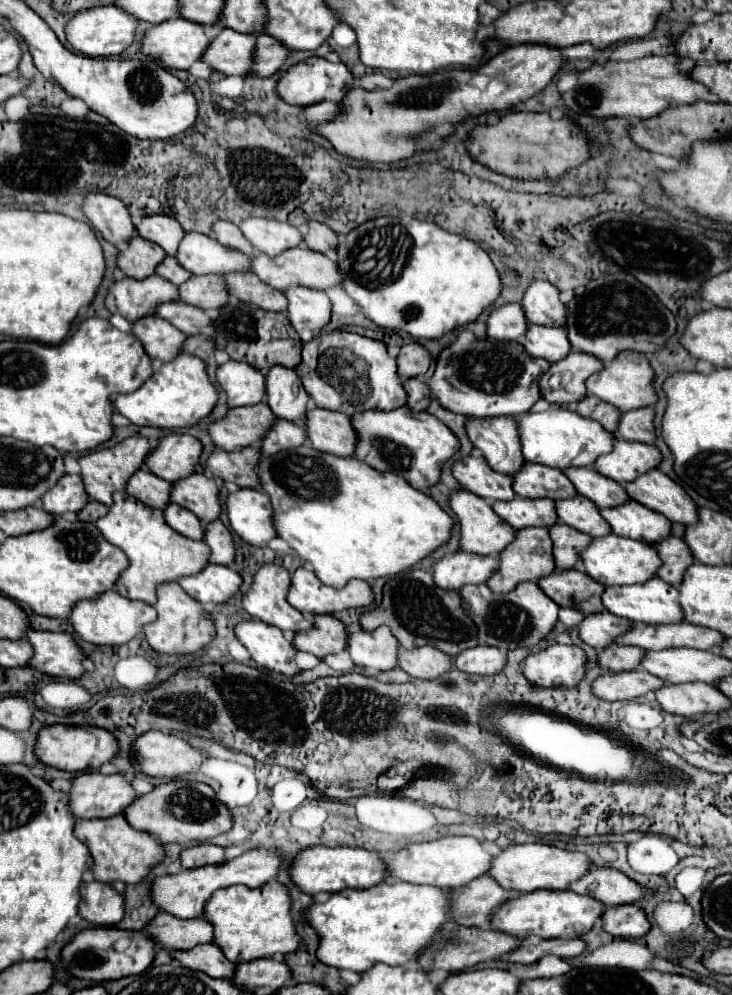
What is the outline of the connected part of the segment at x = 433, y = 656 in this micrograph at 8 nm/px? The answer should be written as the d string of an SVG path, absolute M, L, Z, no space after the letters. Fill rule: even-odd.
M421 646L413 650L399 648L397 666L415 678L437 678L451 668L451 656L433 646Z

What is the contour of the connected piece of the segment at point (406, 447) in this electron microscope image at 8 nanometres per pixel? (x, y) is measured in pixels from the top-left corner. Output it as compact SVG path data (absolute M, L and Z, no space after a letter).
M407 406L395 408L391 412L365 410L363 414L355 414L351 424L357 434L357 460L365 460L367 466L379 472L393 472L421 492L427 492L433 484L439 482L441 462L459 450L455 434L439 418L429 412L413 412Z

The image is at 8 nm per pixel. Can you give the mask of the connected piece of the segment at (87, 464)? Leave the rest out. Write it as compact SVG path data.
M131 436L121 440L119 444L115 444L113 448L103 448L103 450L95 450L95 452L87 452L85 456L79 458L79 466L81 466L81 478L85 484L85 492L89 494L89 498L111 506L111 494L117 490L125 490L125 484L129 480L129 476L133 476L145 462L145 456L149 454L151 444L147 438L141 436Z

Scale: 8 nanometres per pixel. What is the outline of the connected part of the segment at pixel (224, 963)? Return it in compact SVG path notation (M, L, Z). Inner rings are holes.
M205 944L205 946L195 946L193 950L187 952L177 952L175 958L191 968L191 970L201 970L211 978L233 978L237 964L229 962L223 954L223 950L217 944Z

